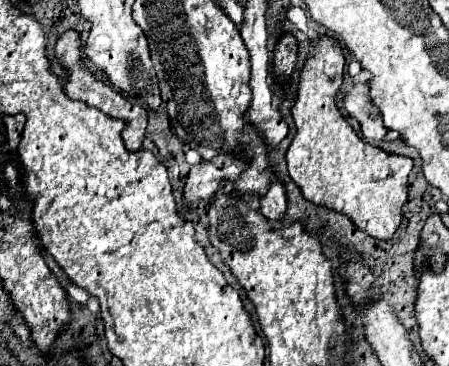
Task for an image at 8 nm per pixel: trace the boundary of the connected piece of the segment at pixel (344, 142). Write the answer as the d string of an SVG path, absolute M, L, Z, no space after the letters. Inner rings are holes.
M320 35L308 49L308 57L298 81L298 95L292 105L296 135L286 151L288 173L308 201L316 205L326 205L330 209L348 215L354 221L354 225L366 231L370 237L390 239L402 221L400 209L406 201L406 179L412 169L412 159L372 147L370 143L360 139L356 131L348 125L348 121L338 111L338 101L336 101L340 87L344 83L342 71L344 71L344 55L338 41L328 35Z

